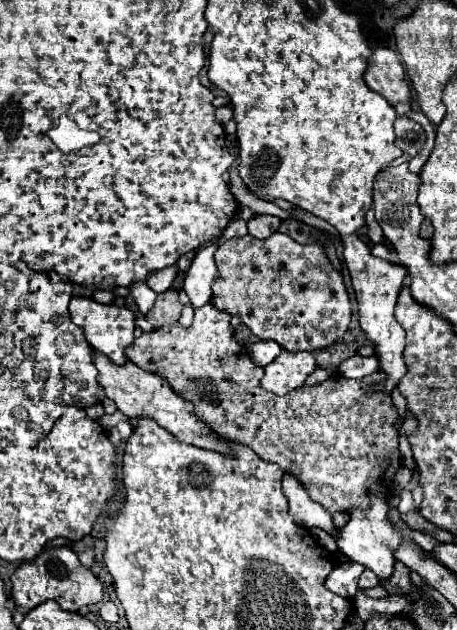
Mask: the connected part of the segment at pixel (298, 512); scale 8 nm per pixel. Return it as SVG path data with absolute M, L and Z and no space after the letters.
M290 474L284 476L282 480L282 490L290 502L290 516L294 522L302 528L320 528L328 532L330 536L338 536L338 528L332 522L332 516L328 510L324 510L318 502L314 502L304 486Z

